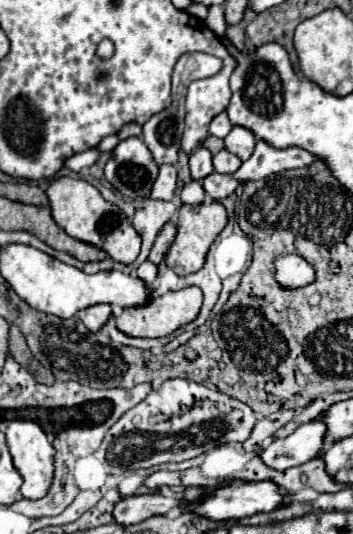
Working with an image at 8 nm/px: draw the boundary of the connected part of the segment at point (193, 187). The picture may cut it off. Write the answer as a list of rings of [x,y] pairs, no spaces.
[[[190,181],[188,185],[182,187],[180,201],[184,205],[200,205],[204,199],[206,199],[206,193],[204,193],[204,187],[200,181]]]

